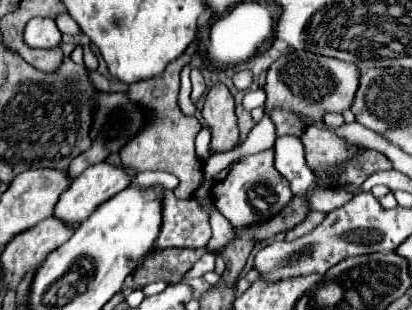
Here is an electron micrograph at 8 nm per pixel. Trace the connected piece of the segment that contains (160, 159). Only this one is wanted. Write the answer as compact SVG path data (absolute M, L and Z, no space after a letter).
M194 40L184 56L176 58L174 64L168 64L166 70L152 80L140 80L134 82L128 88L130 100L140 102L144 108L152 112L152 122L136 136L134 140L128 142L128 146L122 148L120 158L126 168L132 168L136 172L146 172L146 170L164 170L174 174L180 180L180 186L174 190L176 196L194 196L196 188L202 184L202 162L198 162L196 152L194 152L194 140L200 132L200 122L194 116L184 116L182 110L178 108L178 88L180 88L180 70L184 64L190 62L190 56L198 50L198 40Z

